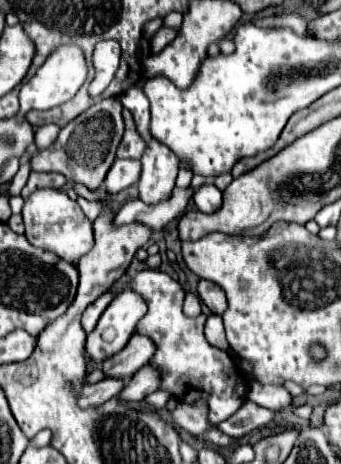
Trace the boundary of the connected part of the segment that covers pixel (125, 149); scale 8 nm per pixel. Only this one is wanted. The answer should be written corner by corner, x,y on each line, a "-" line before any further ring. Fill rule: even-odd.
123,109
123,119
125,119
125,135
123,135
121,143
119,143
117,157
119,159
141,159
141,155
145,151
145,141
135,131
133,115
127,109

